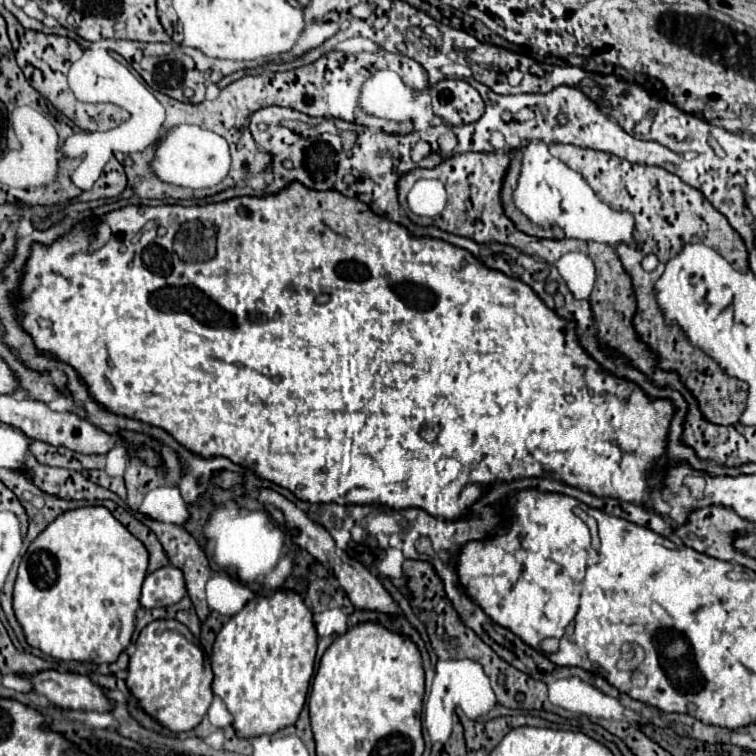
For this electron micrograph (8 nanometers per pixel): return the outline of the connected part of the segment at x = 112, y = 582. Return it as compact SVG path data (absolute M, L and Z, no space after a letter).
M106 507L62 513L32 541L18 567L14 613L28 645L62 661L114 663L130 645L146 567L146 547Z

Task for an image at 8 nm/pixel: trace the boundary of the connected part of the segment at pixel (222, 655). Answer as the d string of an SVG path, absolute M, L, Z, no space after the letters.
M292 591L254 597L238 615L224 623L214 641L212 689L232 713L232 727L238 737L274 735L298 721L314 676L316 643L312 613L302 597Z

